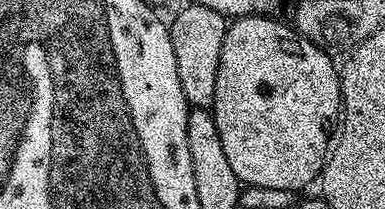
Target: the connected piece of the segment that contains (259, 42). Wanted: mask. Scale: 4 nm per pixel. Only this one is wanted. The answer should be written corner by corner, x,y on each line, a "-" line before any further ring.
251,16
248,18
235,18
226,27
226,35
224,36
224,48
220,48
220,68
216,72
216,96
214,97
214,105
212,107
212,113
216,120
216,132
220,132
220,144
224,144
224,153
228,155
228,164
232,164
232,172
236,172
239,183
246,186
259,186
260,188
284,188
285,190
292,190
295,192
301,191
301,186
306,186
310,181
317,179
322,173
322,167
328,157
328,147
332,142
332,130
330,134
330,121
337,119
340,114
340,107
342,104
342,84
340,81
340,70
327,51
321,50
316,44
312,44
308,41
303,34
299,34
294,29
293,25
287,24
286,26
282,22
277,22
277,17
274,16

